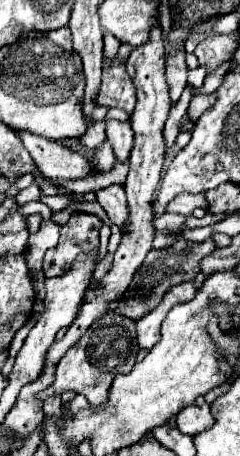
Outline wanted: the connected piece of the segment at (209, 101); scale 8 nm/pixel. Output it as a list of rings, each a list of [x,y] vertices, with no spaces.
[[[214,92],[212,95],[194,95],[192,101],[190,101],[190,107],[188,107],[188,115],[192,121],[198,121],[202,113],[206,113],[208,109],[214,107],[216,103],[217,93]]]

